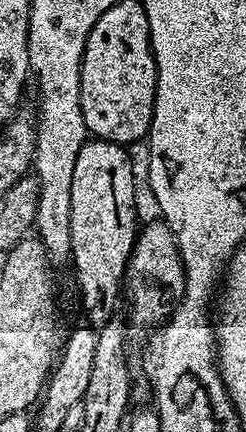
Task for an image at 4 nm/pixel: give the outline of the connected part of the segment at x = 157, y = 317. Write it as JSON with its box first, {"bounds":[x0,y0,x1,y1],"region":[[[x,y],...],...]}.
{"bounds":[122,221,184,328],"region":[[[163,221],[155,222],[148,223],[145,227],[143,224],[139,228],[122,284],[126,299],[128,295],[128,307],[132,310],[133,321],[144,327],[153,326],[152,328],[163,325],[172,318],[184,292],[184,266],[174,233]]]}

